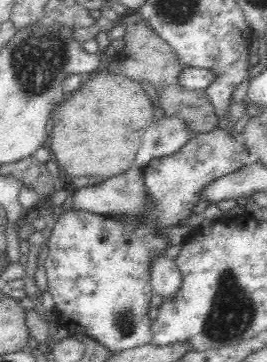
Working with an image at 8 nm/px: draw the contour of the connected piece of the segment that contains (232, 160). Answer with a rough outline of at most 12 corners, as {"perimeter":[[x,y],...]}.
{"perimeter":[[214,129],[142,169],[159,228],[178,226],[203,186],[247,162]]}

